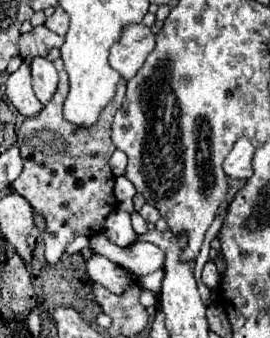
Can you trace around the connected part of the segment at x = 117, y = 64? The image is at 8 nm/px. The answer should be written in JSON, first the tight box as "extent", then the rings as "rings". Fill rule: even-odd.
{"extent":[110,23,154,81],"rings":[[[138,23],[128,25],[122,37],[110,49],[110,65],[128,81],[144,65],[146,57],[154,49],[154,33],[150,27]]]}

